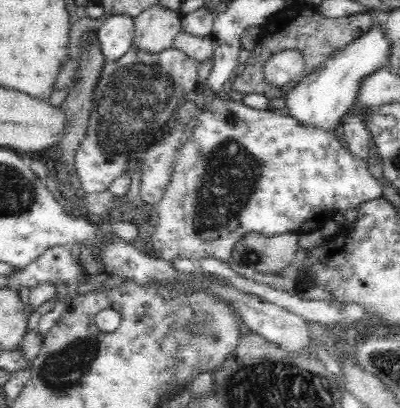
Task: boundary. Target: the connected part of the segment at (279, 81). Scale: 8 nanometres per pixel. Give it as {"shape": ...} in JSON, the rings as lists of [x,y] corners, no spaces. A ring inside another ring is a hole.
{"shape":[[[285,49],[273,54],[263,65],[263,75],[271,88],[278,89],[286,82],[303,77],[305,59],[297,49]]]}

